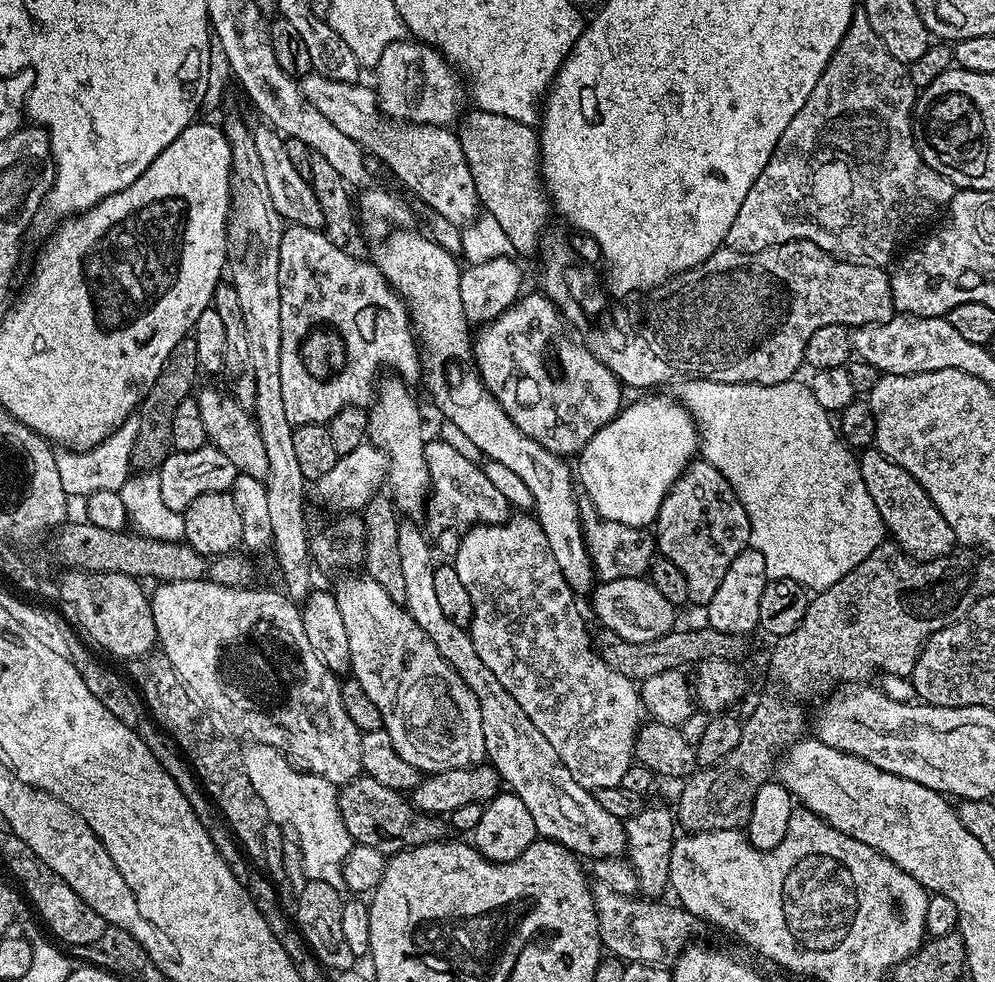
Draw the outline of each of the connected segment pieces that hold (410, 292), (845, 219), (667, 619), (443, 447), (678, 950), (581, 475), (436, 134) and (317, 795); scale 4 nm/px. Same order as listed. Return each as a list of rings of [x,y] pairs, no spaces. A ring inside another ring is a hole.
[[[392,230],[385,238],[384,245],[377,250],[374,263],[408,308],[410,323],[418,337],[424,359],[422,380],[428,383],[433,402],[440,407],[441,417],[458,426],[478,446],[484,458],[514,470],[526,484],[533,495],[533,513],[546,534],[547,545],[554,554],[561,574],[575,595],[591,593],[596,575],[580,522],[573,469],[571,472],[561,457],[534,442],[534,438],[522,434],[506,410],[502,410],[494,394],[490,394],[475,367],[468,365],[467,368],[464,365],[467,360],[469,363],[473,359],[474,338],[470,332],[468,334],[470,325],[462,310],[462,293],[458,290],[461,265],[456,265],[458,260],[455,255],[448,253],[427,235],[404,231],[408,230]],[[451,360],[456,364],[444,369],[444,364]]]
[[[857,10],[842,42],[838,42],[838,50],[822,70],[818,86],[810,90],[806,106],[790,118],[790,126],[782,130],[766,170],[748,188],[746,202],[742,202],[742,210],[738,210],[738,218],[734,218],[734,226],[724,239],[726,247],[735,252],[761,252],[775,244],[805,240],[853,264],[891,265],[901,251],[900,244],[906,243],[935,212],[943,213],[958,190],[938,170],[929,168],[921,149],[916,149],[912,109],[917,95],[906,65],[886,50],[882,38],[874,34],[870,18]]]
[[[644,576],[603,581],[595,587],[590,599],[600,619],[599,627],[618,634],[618,638],[626,638],[626,642],[654,642],[677,627],[677,609],[666,598],[662,598],[651,579]]]
[[[439,438],[427,441],[425,458],[430,478],[426,507],[429,533],[456,531],[459,533],[461,530],[474,528],[478,524],[502,524],[508,519],[510,505],[479,463],[472,463],[465,459]]]
[[[596,882],[592,887],[592,900],[599,918],[603,949],[627,963],[638,962],[661,966],[675,963],[704,928],[703,921],[679,905],[670,906],[660,904],[664,902],[656,900],[616,894],[609,886],[600,882]]]
[[[648,394],[645,400],[636,401],[629,409],[621,410],[609,424],[602,426],[598,434],[578,454],[578,484],[597,508],[597,514],[604,520],[622,523],[630,528],[647,529],[655,525],[659,507],[674,482],[688,469],[698,452],[700,434],[696,421],[679,399],[667,400],[664,396]]]
[[[309,74],[299,81],[302,94],[310,106],[314,106],[336,129],[342,130],[346,138],[354,138],[361,148],[372,152],[378,159],[382,160],[429,208],[429,213],[436,213],[459,226],[467,226],[476,220],[481,211],[478,190],[474,190],[474,174],[470,174],[470,166],[466,162],[466,154],[462,154],[459,135],[455,131],[449,130],[444,126],[435,126],[433,124],[410,124],[407,122],[397,122],[395,119],[386,118],[382,105],[373,89],[364,85],[364,82],[338,82],[325,76]]]
[[[255,742],[245,745],[242,751],[246,778],[250,778],[256,797],[266,806],[269,821],[285,829],[292,828],[291,835],[300,845],[307,879],[339,885],[343,878],[344,860],[350,854],[354,841],[346,830],[346,822],[342,822],[337,785],[315,776],[313,772],[301,770],[274,746]]]

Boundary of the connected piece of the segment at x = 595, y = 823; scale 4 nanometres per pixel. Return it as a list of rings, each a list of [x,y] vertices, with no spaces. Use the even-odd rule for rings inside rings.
[[[404,522],[398,530],[398,555],[402,557],[402,574],[406,581],[406,602],[403,606],[414,622],[418,622],[426,638],[438,646],[438,654],[442,654],[442,658],[446,658],[448,665],[462,677],[466,686],[474,690],[476,704],[482,710],[482,738],[486,738],[487,763],[496,769],[510,791],[522,798],[526,810],[530,810],[530,818],[534,818],[537,837],[558,842],[580,858],[623,857],[628,839],[622,821],[602,810],[595,795],[574,782],[574,774],[566,770],[562,758],[558,758],[558,750],[554,750],[554,746],[542,738],[538,726],[526,718],[522,706],[518,706],[506,686],[494,678],[490,666],[478,658],[471,635],[446,618],[434,591],[436,564],[428,549],[429,537],[423,531],[420,533],[415,526],[415,523]]]

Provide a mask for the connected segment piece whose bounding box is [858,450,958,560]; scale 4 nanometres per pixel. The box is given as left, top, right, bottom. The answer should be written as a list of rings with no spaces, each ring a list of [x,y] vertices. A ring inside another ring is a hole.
[[[875,450],[861,451],[858,463],[862,482],[866,482],[866,490],[870,490],[870,498],[874,498],[878,514],[882,514],[887,535],[903,552],[914,560],[937,560],[953,555],[958,544],[954,530],[950,530],[950,522],[942,518],[938,506],[930,502],[930,494],[922,490],[914,477]]]

